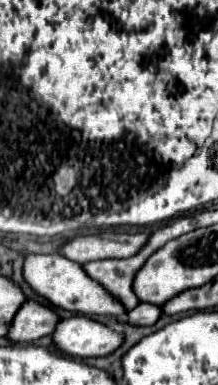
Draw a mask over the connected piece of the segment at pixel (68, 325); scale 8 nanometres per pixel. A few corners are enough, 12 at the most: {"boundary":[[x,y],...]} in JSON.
{"boundary":[[87,316],[61,320],[51,338],[73,358],[107,356],[123,334]]}

